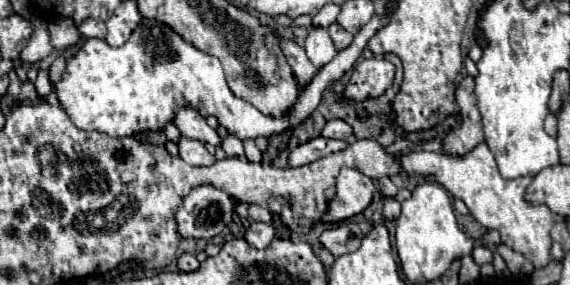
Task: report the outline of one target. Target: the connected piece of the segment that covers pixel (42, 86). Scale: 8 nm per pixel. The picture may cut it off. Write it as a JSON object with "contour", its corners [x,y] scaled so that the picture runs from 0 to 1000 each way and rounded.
{"contour":[[[82,246],[68,253],[68,267],[65,267],[65,281],[61,281],[61,309],[65,309],[68,351],[82,351],[82,337],[86,337],[89,316],[93,316],[93,302],[86,295],[86,274],[82,274]]]}

